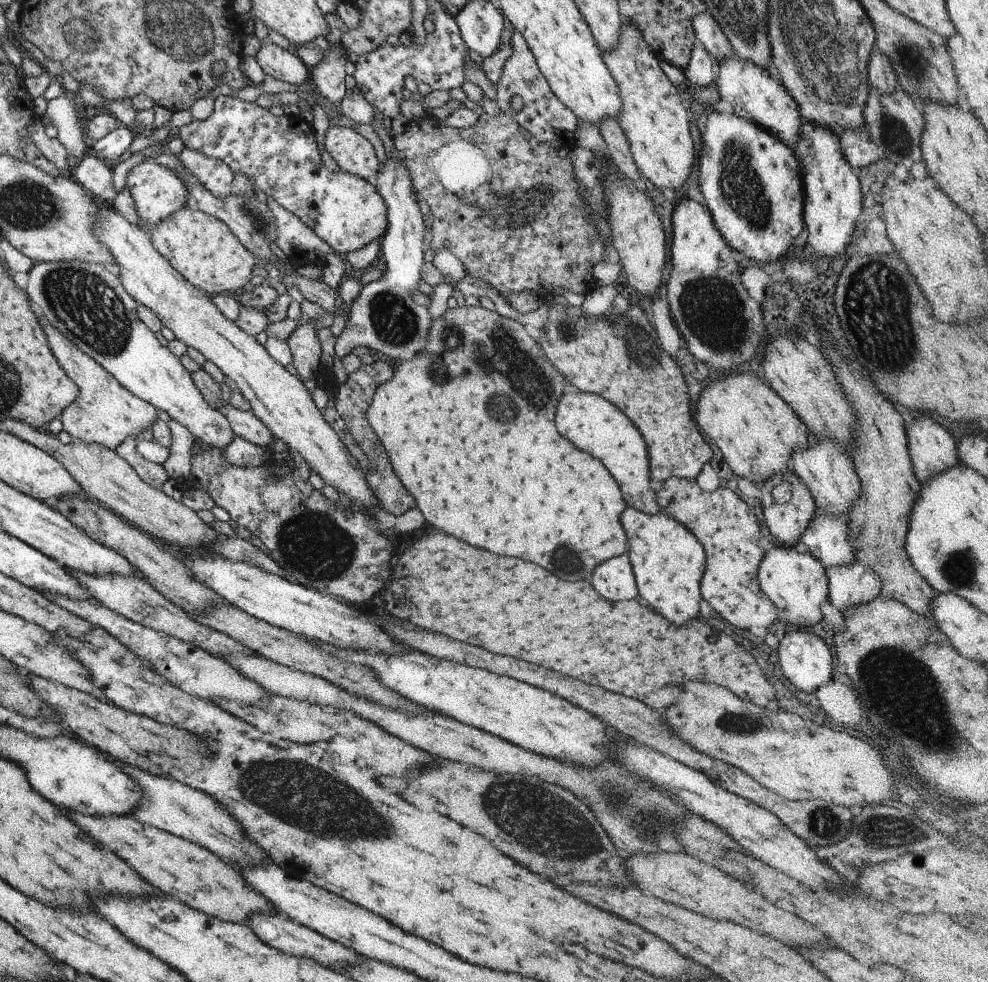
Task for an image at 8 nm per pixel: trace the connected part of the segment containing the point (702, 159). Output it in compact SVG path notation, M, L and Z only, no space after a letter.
M723 106L711 111L700 132L701 147L697 156L697 186L703 203L711 214L713 226L729 248L741 252L744 258L757 262L769 262L792 251L793 238L803 228L804 194L798 160L791 147L777 137L761 129L759 125L747 122Z

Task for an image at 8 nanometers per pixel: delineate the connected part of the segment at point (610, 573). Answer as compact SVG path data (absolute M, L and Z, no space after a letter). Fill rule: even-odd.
M626 552L599 563L591 571L589 582L605 600L611 602L639 597Z

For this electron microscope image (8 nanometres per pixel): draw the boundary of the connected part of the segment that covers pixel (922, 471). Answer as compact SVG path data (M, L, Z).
M916 419L904 433L912 471L919 484L958 462L951 436L937 422Z

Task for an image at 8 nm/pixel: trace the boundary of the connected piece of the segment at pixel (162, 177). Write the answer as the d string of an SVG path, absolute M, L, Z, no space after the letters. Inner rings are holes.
M151 159L141 161L126 174L125 187L128 188L139 223L144 228L150 228L167 218L172 212L190 204L186 186L180 181L171 169L166 166L154 164Z

